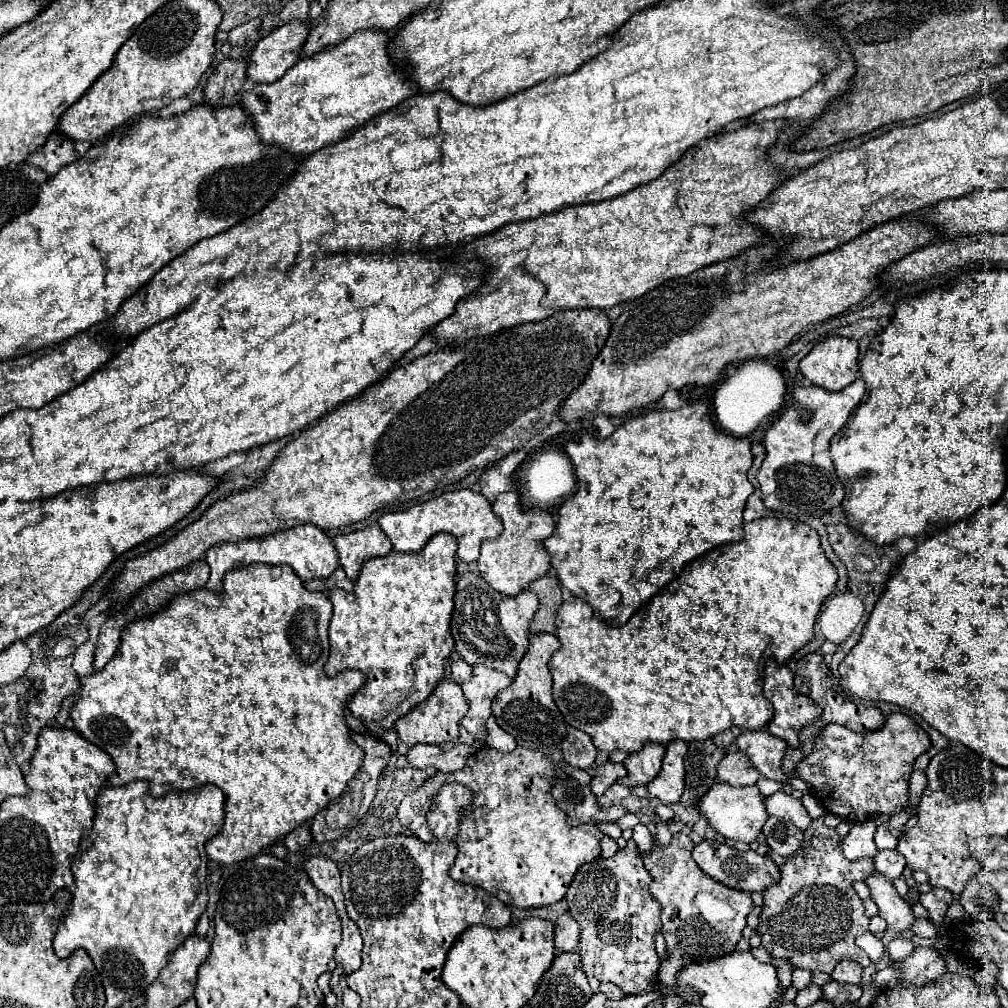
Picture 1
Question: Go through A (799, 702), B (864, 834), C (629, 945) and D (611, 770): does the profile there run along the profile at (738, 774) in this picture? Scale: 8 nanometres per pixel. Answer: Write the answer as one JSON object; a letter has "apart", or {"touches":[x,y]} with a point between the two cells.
{"A":"apart","B":"apart","C":"apart","D":"apart"}

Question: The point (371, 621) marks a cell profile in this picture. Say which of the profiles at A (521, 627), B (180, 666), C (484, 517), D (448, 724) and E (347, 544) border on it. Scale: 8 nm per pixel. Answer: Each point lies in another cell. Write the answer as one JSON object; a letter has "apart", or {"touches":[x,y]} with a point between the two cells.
{"A":{"touches":[452,614]},"B":{"touches":[329,653]},"C":{"touches":[429,540]},"D":{"touches":[418,703]},"E":{"touches":[367,560]}}

